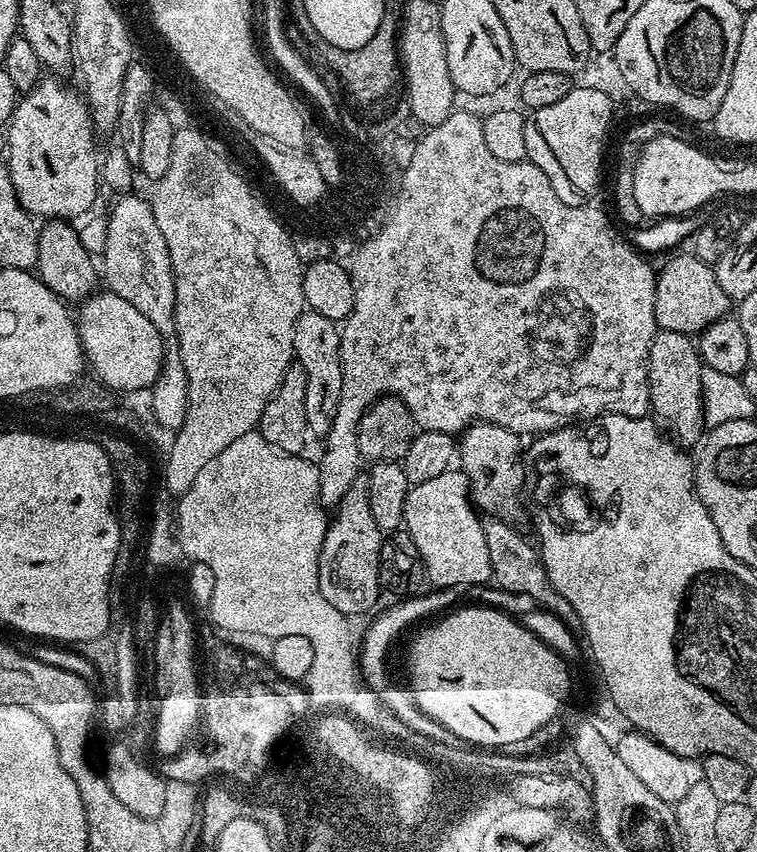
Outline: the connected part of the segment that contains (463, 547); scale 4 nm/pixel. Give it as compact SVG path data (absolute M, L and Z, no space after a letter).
M449 470L409 487L403 527L418 546L427 583L433 589L460 590L463 584L484 586L492 580L484 525L476 514L464 471Z

